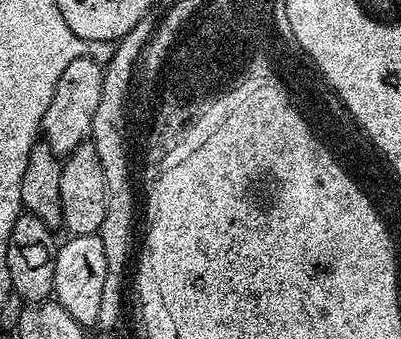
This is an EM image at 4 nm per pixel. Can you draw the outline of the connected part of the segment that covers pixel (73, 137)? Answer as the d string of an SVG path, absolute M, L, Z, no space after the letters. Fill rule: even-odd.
M87 55L80 59L72 59L72 63L64 67L64 75L60 75L60 83L56 83L56 95L52 103L48 103L48 111L44 111L40 133L48 147L52 147L52 151L60 159L65 158L77 145L83 144L92 131L92 118L96 115L104 70L92 57Z

